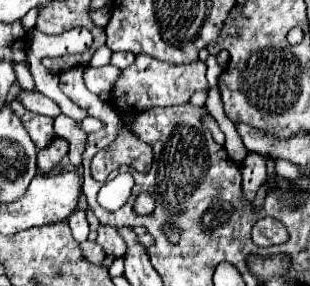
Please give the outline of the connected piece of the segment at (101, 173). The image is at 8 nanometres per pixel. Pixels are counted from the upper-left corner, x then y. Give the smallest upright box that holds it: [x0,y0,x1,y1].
[91,129,153,181]

